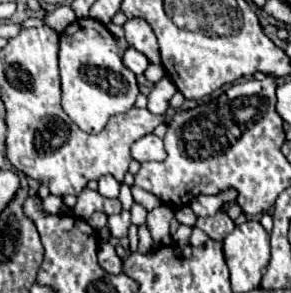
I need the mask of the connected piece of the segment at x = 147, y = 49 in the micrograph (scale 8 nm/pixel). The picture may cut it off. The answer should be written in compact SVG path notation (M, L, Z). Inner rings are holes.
M133 18L129 22L125 22L125 40L131 48L135 48L137 52L141 52L143 56L147 56L147 60L151 64L159 64L161 66L161 56L159 56L159 44L157 38L151 30L151 26L141 20L141 18Z

